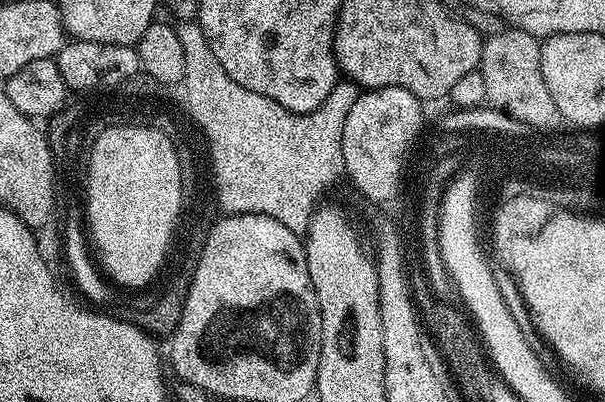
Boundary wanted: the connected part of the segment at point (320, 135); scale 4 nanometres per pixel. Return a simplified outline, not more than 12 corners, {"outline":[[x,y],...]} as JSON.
{"outline":[[197,21],[176,29],[213,139],[222,204],[305,235],[344,174],[339,80],[297,114],[224,72]]}

